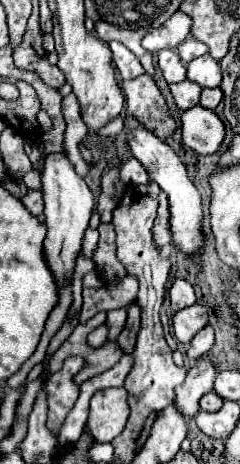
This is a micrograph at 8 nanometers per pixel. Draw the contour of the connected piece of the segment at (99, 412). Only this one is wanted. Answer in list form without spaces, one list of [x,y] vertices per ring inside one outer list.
[[[107,388],[99,390],[91,398],[87,430],[97,442],[111,442],[121,434],[129,418],[127,392],[125,388]]]

